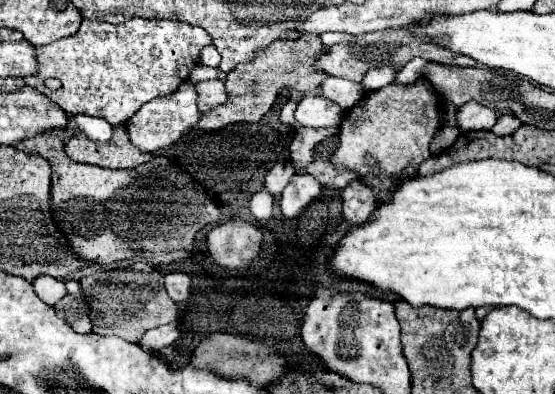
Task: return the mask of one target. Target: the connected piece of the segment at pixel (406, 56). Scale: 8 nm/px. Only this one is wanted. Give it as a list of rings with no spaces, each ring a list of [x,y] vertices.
[[[384,29],[384,31],[374,31],[366,35],[358,35],[350,45],[334,45],[328,47],[328,53],[322,55],[316,61],[316,67],[328,75],[342,77],[348,81],[360,83],[362,77],[366,75],[368,69],[380,67],[386,63],[396,63],[398,67],[404,67],[412,57],[422,57],[428,61],[436,61],[442,65],[458,65],[458,67],[478,67],[476,59],[468,59],[466,55],[456,55],[454,51],[448,51],[446,47],[436,47],[434,43],[424,43],[422,39],[416,39],[410,29]]]

